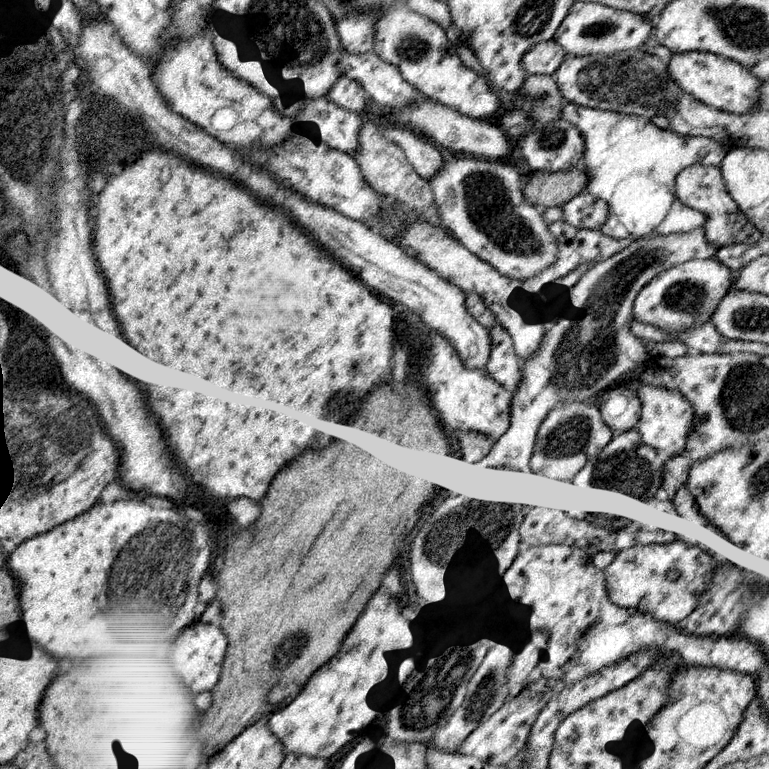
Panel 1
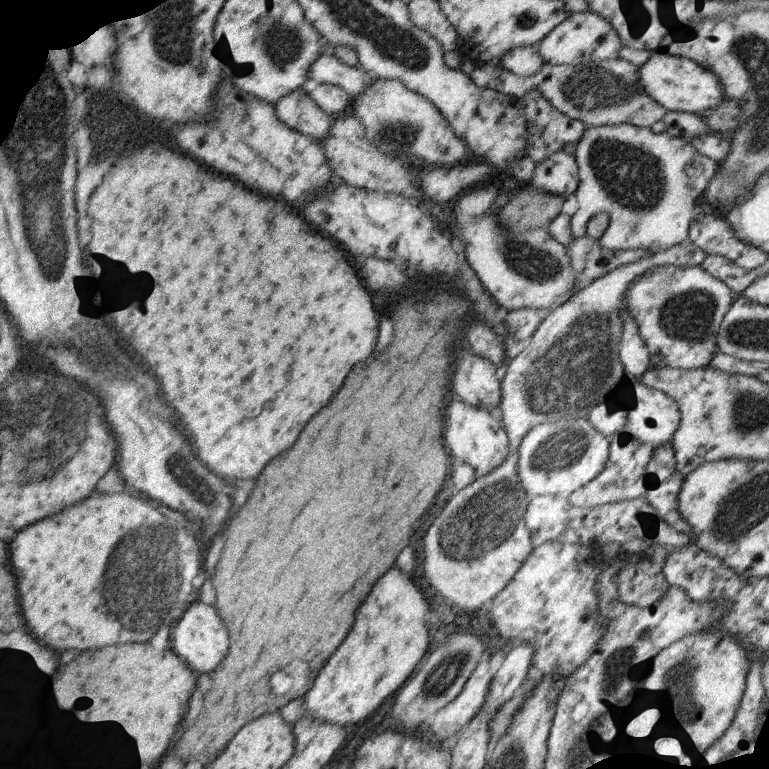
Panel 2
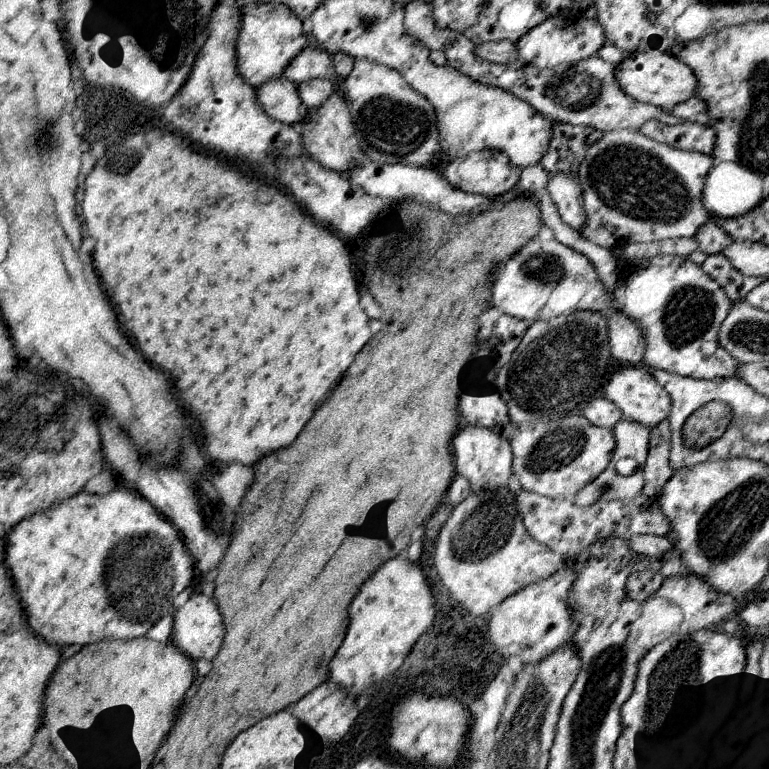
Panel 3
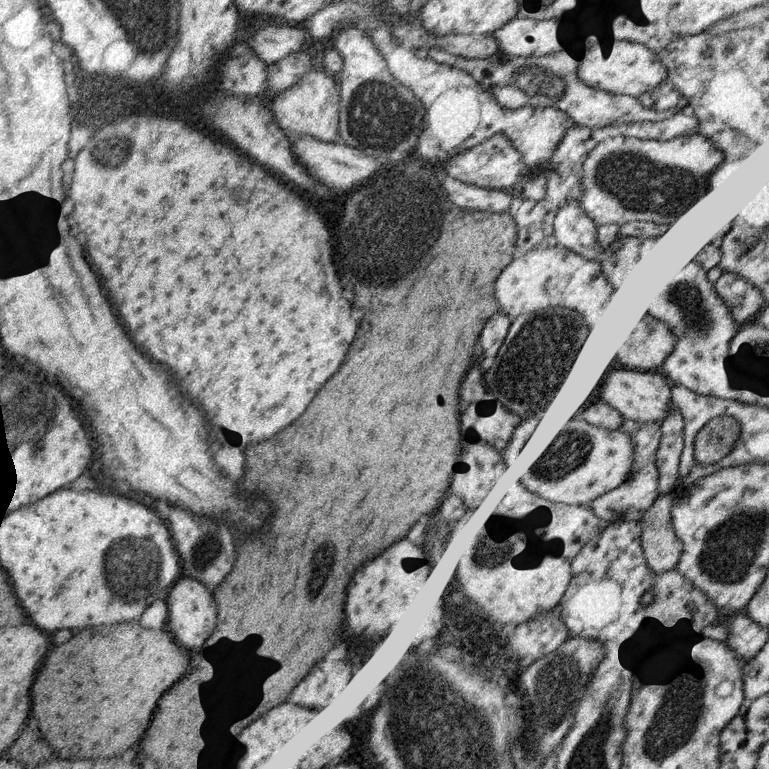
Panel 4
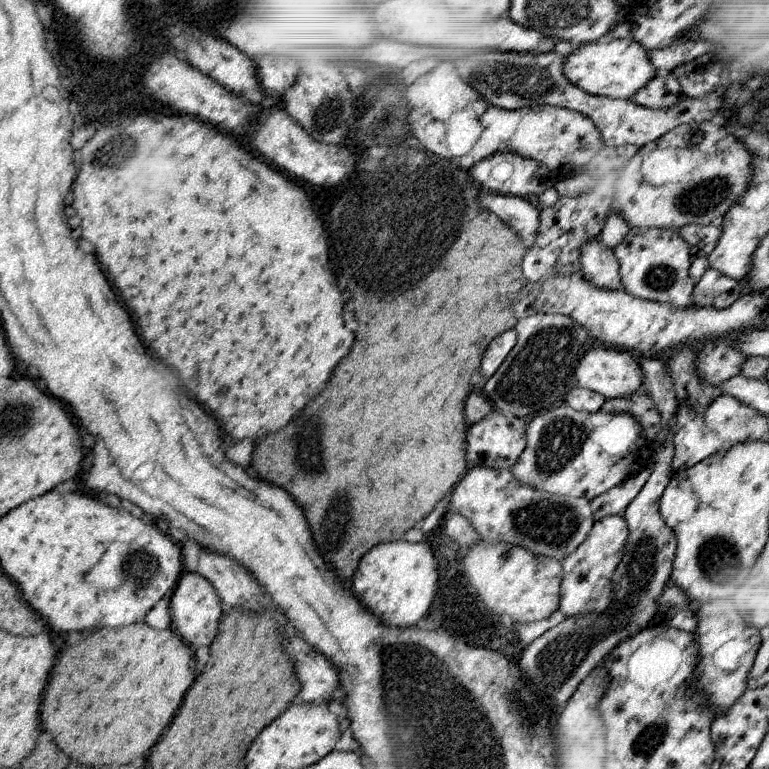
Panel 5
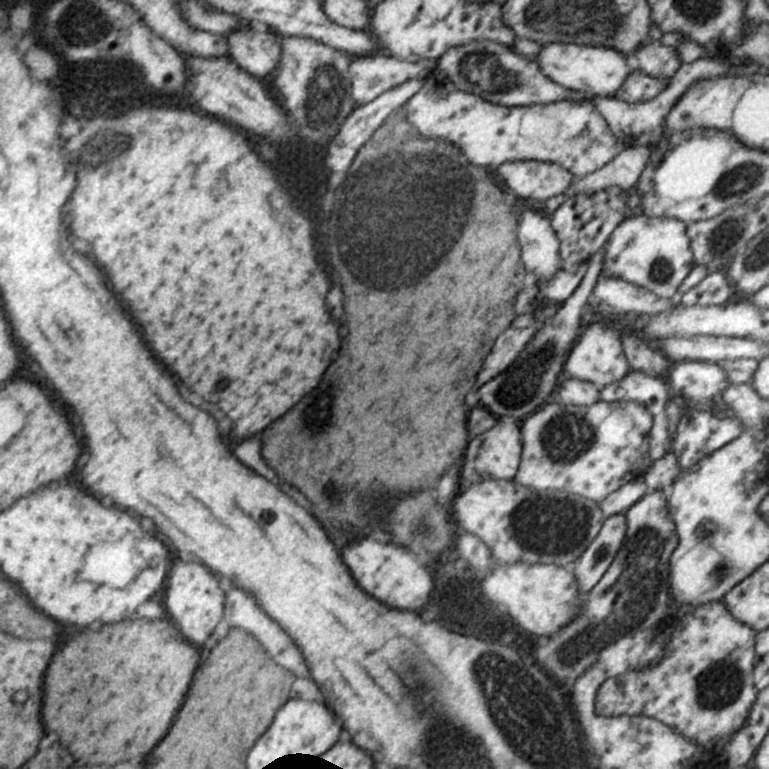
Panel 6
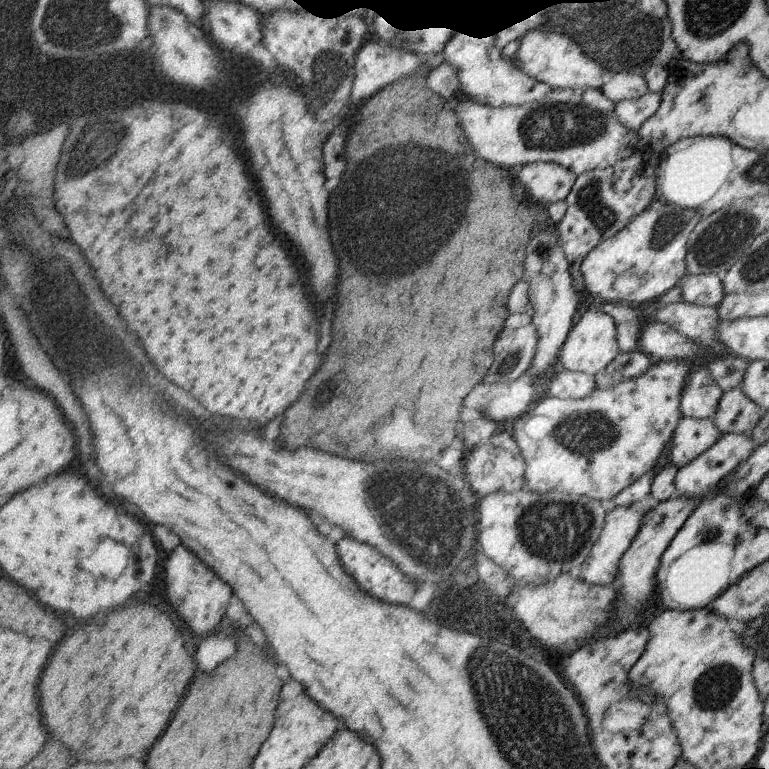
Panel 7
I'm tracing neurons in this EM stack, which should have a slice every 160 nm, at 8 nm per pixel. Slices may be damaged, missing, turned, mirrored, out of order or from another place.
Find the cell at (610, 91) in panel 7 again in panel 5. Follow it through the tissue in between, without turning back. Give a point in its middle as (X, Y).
(663, 91)

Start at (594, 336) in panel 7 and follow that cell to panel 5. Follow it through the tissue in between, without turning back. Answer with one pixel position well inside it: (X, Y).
(616, 374)

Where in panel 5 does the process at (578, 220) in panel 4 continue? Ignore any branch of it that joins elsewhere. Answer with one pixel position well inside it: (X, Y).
(600, 265)

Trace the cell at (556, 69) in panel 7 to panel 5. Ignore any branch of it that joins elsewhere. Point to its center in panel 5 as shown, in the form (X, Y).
(618, 69)

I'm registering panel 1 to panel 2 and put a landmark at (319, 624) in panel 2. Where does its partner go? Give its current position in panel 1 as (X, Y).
(314, 636)

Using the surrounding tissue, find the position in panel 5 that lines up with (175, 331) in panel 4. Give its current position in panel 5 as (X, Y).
(182, 337)

